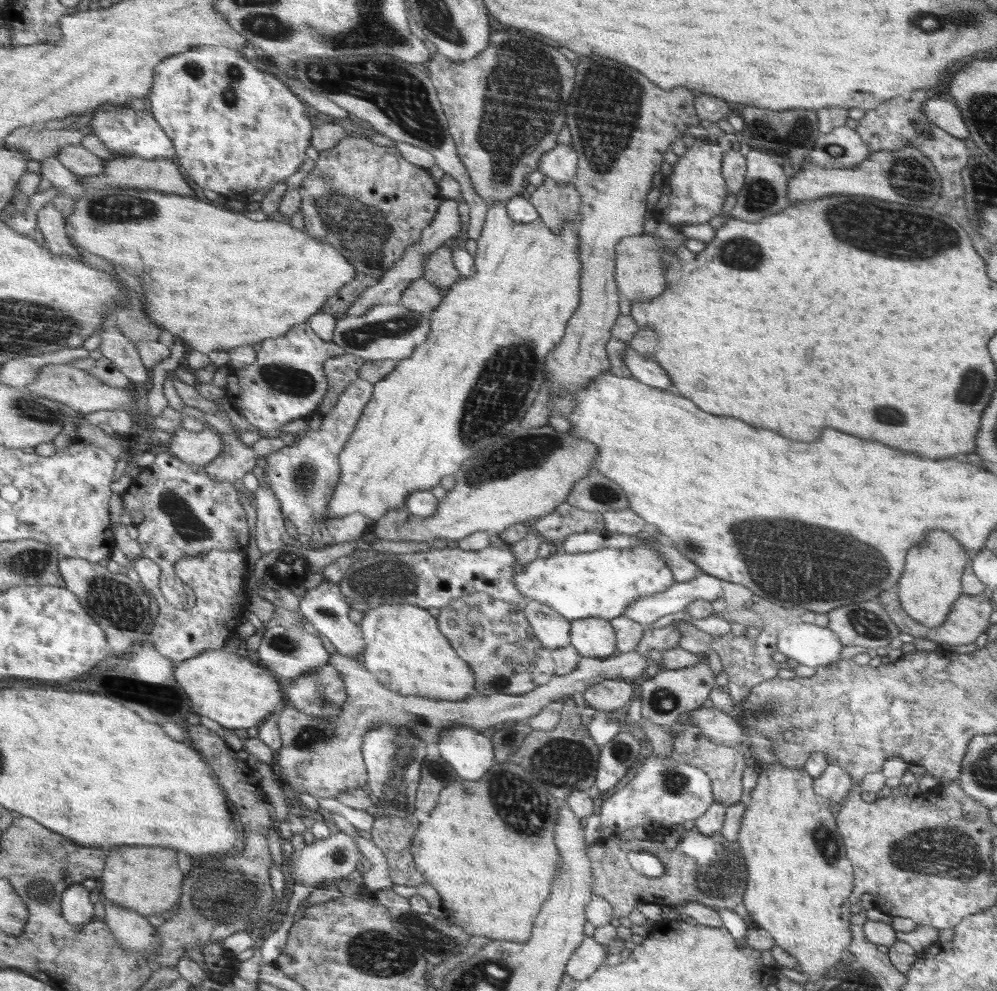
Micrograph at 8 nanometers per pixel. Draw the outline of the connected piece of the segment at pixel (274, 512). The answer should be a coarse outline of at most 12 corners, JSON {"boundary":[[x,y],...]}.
{"boundary":[[265,469],[258,479],[256,545],[263,554],[292,544],[280,501],[268,487]]}

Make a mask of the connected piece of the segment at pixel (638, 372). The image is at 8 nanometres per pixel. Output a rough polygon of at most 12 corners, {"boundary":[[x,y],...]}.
{"boundary":[[628,344],[622,356],[632,377],[652,388],[673,390],[670,375]]}

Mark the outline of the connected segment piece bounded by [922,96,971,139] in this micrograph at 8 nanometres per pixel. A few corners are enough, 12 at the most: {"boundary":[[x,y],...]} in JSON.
{"boundary":[[944,96],[926,100],[932,123],[961,139],[971,136],[960,107]]}

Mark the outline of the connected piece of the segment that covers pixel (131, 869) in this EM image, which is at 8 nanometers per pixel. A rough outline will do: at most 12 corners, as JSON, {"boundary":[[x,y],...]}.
{"boundary":[[114,846],[103,898],[169,915],[184,894],[172,848]]}

